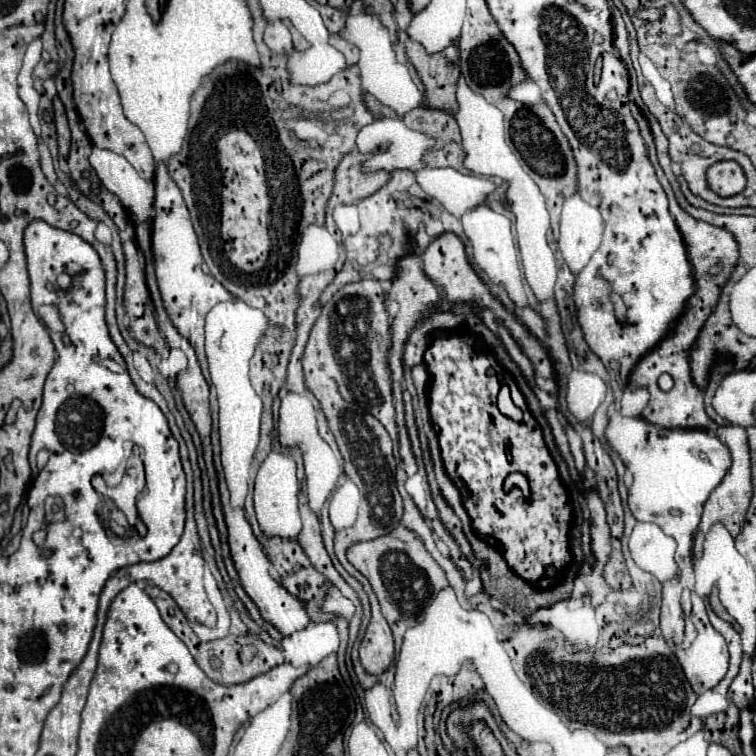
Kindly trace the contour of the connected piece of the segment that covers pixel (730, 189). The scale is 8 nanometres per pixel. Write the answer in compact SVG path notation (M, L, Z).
M724 160L708 168L708 186L718 196L734 196L746 188L746 176L738 162Z

